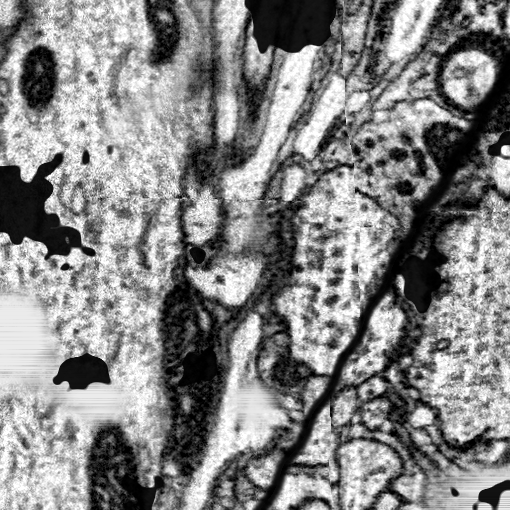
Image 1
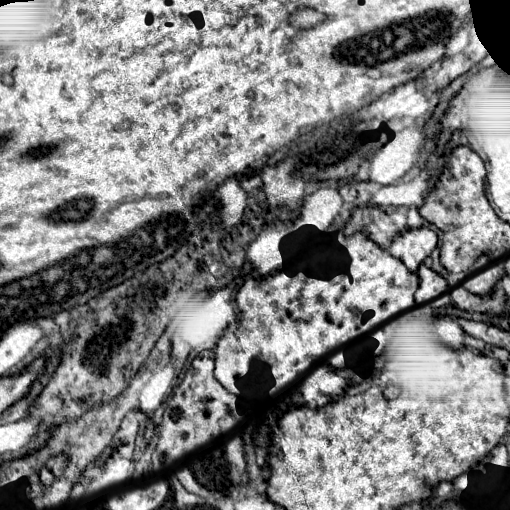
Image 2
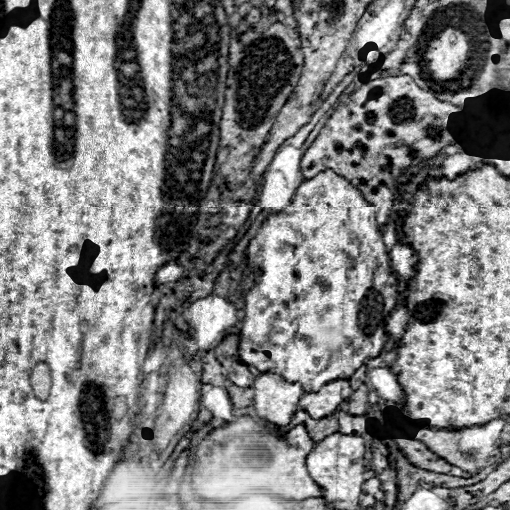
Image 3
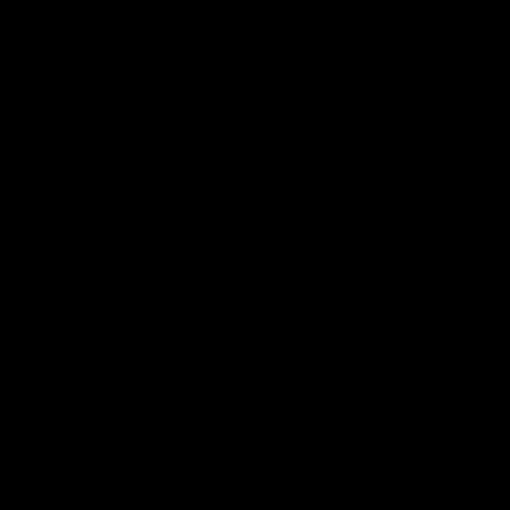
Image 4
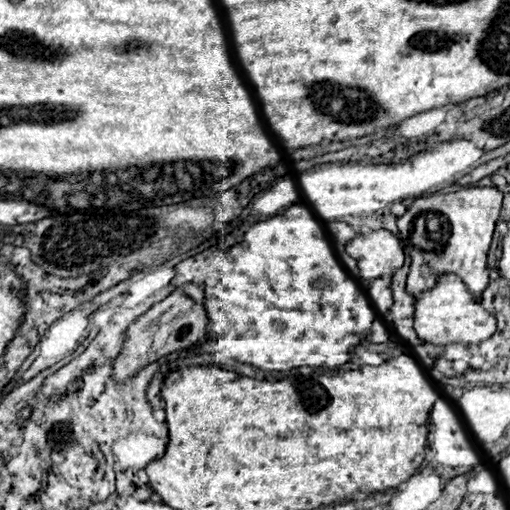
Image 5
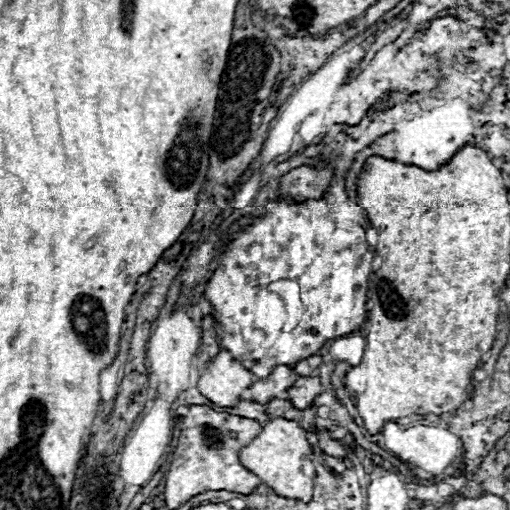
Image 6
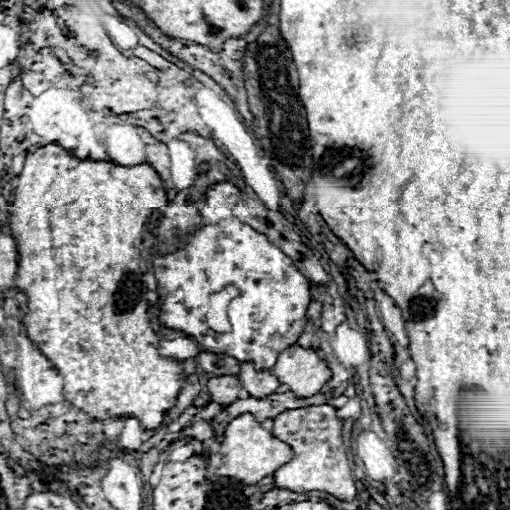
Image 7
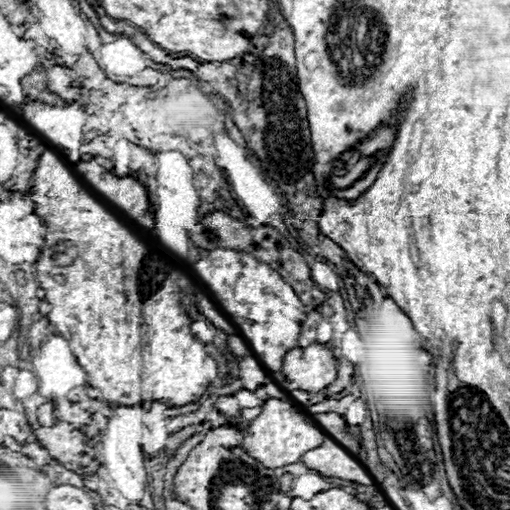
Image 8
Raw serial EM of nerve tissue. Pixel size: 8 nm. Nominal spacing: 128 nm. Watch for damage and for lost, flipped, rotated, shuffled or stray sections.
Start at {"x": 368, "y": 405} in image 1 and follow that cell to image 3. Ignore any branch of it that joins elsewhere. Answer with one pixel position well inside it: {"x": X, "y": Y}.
{"x": 357, "y": 405}

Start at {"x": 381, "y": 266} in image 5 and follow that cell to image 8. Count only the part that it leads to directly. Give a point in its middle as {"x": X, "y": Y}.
{"x": 313, "y": 369}

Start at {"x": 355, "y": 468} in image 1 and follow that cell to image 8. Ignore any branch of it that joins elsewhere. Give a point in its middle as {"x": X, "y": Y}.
{"x": 279, "y": 437}

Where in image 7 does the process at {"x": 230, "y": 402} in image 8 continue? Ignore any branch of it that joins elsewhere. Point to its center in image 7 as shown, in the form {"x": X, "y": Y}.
{"x": 203, "y": 430}

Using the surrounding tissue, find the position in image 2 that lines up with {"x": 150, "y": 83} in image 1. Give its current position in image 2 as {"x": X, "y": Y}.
{"x": 67, "y": 227}

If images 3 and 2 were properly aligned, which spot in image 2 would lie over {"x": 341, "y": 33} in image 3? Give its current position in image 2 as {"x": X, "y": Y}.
{"x": 95, "y": 440}

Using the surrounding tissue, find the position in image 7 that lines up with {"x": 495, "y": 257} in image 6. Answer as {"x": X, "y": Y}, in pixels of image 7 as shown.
{"x": 14, "y": 257}

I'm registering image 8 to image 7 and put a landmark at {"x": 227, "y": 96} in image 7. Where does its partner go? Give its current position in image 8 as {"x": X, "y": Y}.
{"x": 217, "y": 107}

